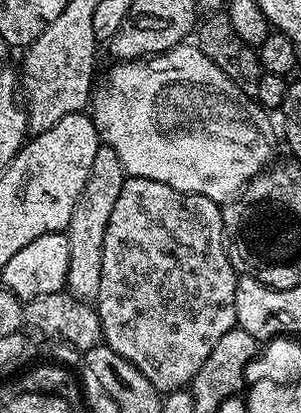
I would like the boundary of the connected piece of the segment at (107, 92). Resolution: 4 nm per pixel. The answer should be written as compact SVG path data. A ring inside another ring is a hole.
M185 41L160 55L149 55L147 59L120 61L112 66L116 67L109 69L104 84L101 87L99 84L91 96L90 114L100 134L101 144L114 149L114 153L118 155L118 161L122 161L125 176L162 181L166 185L178 189L183 195L210 197L215 203L223 205L237 198L243 192L244 186L277 158L275 155L276 139L278 143L278 127L277 124L276 127L272 124L273 116L265 111L255 98L242 93L242 89L238 89L238 85L234 85L234 81L230 81L230 77L226 77L226 73L222 73L222 69L218 69L218 65L214 65L214 61L210 61L210 57L206 57L206 53L202 53L202 49L196 46L195 42Z

